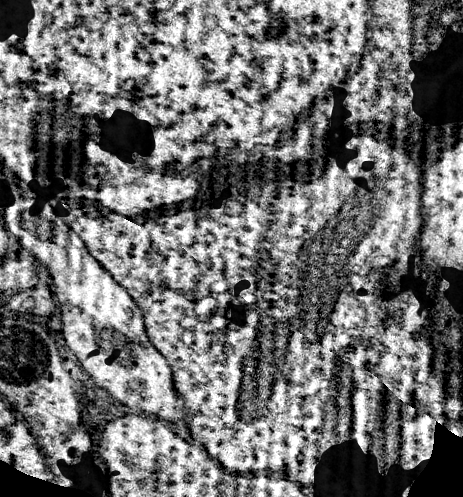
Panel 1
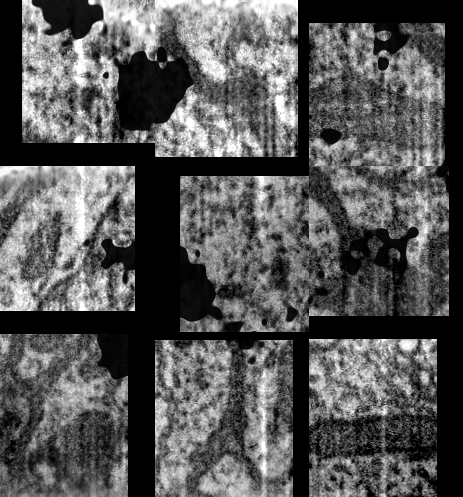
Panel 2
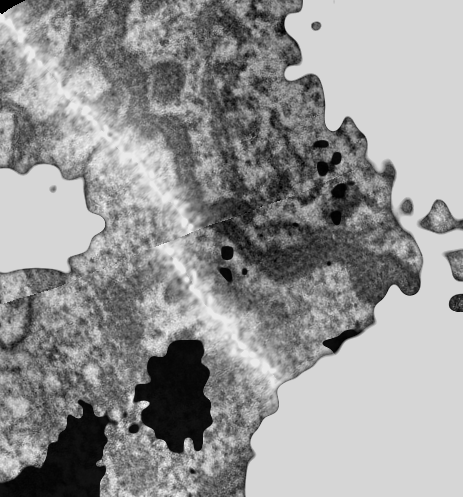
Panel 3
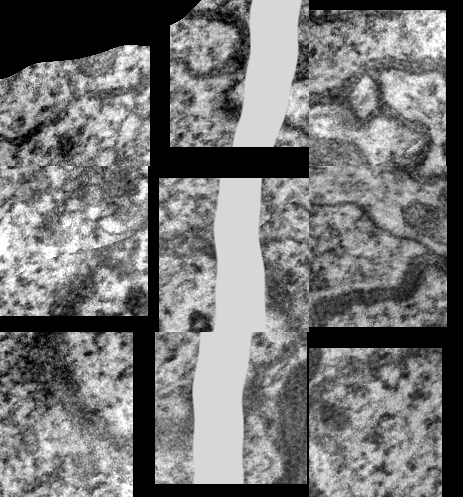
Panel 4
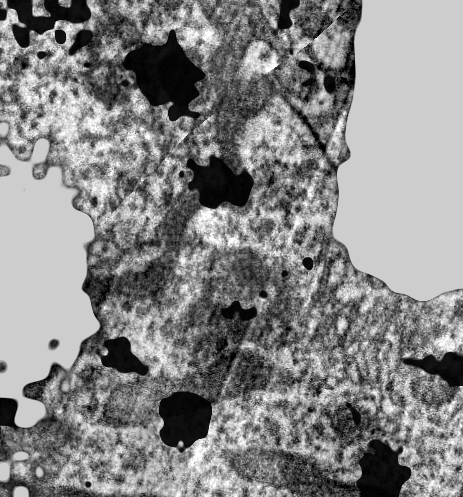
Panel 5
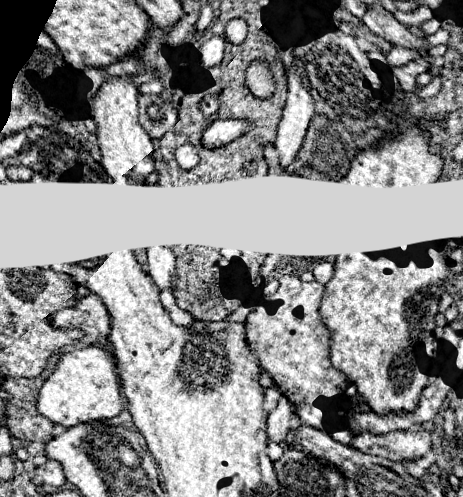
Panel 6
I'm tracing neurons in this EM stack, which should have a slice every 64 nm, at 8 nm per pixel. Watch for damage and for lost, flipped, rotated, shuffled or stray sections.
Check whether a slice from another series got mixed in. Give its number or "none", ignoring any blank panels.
6

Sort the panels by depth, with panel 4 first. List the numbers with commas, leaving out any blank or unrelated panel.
4, 3, 5, 2, 1

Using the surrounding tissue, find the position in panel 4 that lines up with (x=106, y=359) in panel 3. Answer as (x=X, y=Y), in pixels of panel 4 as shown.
(x=178, y=233)

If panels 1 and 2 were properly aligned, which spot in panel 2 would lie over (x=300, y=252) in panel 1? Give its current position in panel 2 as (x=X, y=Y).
(x=348, y=81)

